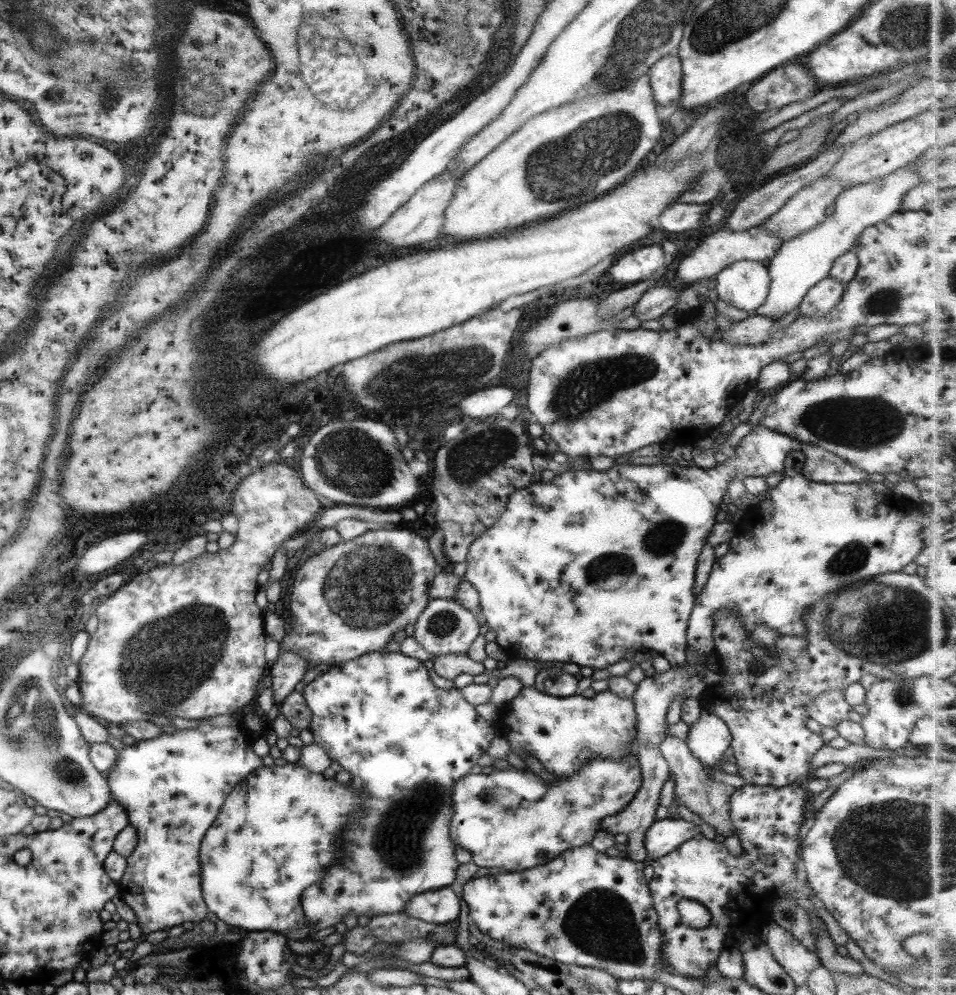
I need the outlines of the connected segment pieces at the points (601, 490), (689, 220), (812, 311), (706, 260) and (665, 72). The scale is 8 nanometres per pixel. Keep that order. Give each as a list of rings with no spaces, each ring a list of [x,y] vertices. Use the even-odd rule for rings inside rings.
[[[757,424],[755,428],[751,429],[751,432],[745,436],[745,438],[741,438],[739,444],[736,448],[735,457],[729,458],[721,463],[715,464],[713,468],[703,469],[697,468],[696,466],[689,466],[683,467],[674,464],[651,464],[651,466],[631,466],[631,464],[619,464],[615,462],[609,470],[605,470],[605,472],[597,472],[593,469],[590,470],[577,470],[576,468],[571,469],[571,471],[563,472],[558,476],[554,476],[551,482],[532,482],[529,485],[525,486],[525,488],[517,489],[515,492],[512,492],[508,495],[508,499],[506,500],[506,507],[502,508],[502,511],[499,513],[497,520],[490,526],[487,527],[470,545],[464,558],[466,562],[466,569],[462,579],[469,582],[469,584],[473,585],[473,588],[478,592],[479,602],[480,602],[480,611],[482,616],[484,616],[487,626],[491,631],[493,631],[495,638],[494,641],[497,643],[497,646],[501,648],[504,654],[507,656],[508,660],[516,659],[516,658],[527,658],[527,660],[538,660],[539,662],[571,662],[571,664],[577,664],[579,667],[589,666],[591,669],[602,669],[605,668],[608,664],[613,664],[613,662],[617,662],[625,653],[625,650],[636,651],[640,655],[644,655],[648,650],[655,650],[659,654],[663,655],[669,663],[671,668],[676,668],[677,666],[686,666],[686,657],[685,657],[685,649],[687,647],[686,644],[686,626],[687,626],[687,619],[691,612],[691,608],[694,606],[694,599],[693,599],[693,592],[691,588],[694,587],[694,566],[696,565],[696,560],[698,554],[700,553],[701,547],[703,544],[706,543],[706,538],[709,536],[709,532],[711,532],[711,527],[717,522],[717,515],[720,513],[718,510],[718,504],[721,500],[725,500],[725,492],[726,492],[726,484],[729,482],[729,479],[735,477],[747,477],[747,476],[759,476],[759,477],[767,477],[768,474],[773,473],[782,473],[783,472],[783,464],[785,460],[785,456],[787,456],[787,452],[789,451],[796,451],[799,455],[799,466],[801,468],[800,472],[803,477],[807,480],[812,480],[813,482],[823,483],[823,484],[837,484],[837,482],[841,482],[841,484],[857,484],[857,482],[863,482],[867,476],[865,476],[865,472],[859,472],[859,468],[855,468],[855,466],[851,466],[849,462],[845,462],[845,460],[839,459],[835,454],[825,450],[824,448],[818,447],[817,445],[807,444],[801,441],[791,440],[787,438],[787,436],[783,436],[781,434],[777,434],[760,426]]]
[[[697,203],[670,204],[658,217],[662,230],[667,232],[683,232],[691,226],[699,224],[709,205]]]
[[[827,276],[818,280],[811,288],[806,290],[805,296],[797,305],[799,316],[823,316],[841,298],[844,285],[838,280]]]
[[[761,225],[740,231],[722,228],[722,230],[706,236],[695,249],[677,261],[668,278],[673,282],[673,285],[677,283],[691,284],[696,281],[707,281],[709,276],[716,275],[722,268],[738,260],[766,263],[776,253],[781,243],[782,240],[779,237],[766,231]]]
[[[675,51],[654,62],[647,73],[656,104],[661,106],[678,104],[681,96],[681,69]]]

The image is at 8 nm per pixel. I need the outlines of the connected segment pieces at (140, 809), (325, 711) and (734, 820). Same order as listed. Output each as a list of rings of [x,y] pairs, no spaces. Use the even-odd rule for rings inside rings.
[[[202,719],[202,723],[194,727],[193,729],[177,729],[175,733],[167,734],[162,733],[153,740],[137,740],[131,746],[125,745],[117,753],[117,758],[114,764],[114,768],[111,768],[106,775],[107,784],[111,793],[109,802],[117,802],[121,808],[125,808],[125,814],[127,814],[127,824],[131,826],[136,832],[137,843],[135,848],[126,856],[126,866],[121,880],[116,884],[118,888],[118,894],[121,896],[121,900],[134,912],[136,918],[136,924],[142,933],[148,934],[149,932],[155,932],[155,930],[167,930],[172,926],[179,926],[182,922],[192,922],[195,925],[199,923],[205,914],[207,914],[206,904],[202,899],[202,892],[200,891],[200,867],[199,860],[199,844],[203,840],[205,832],[213,825],[215,816],[219,814],[219,810],[223,805],[223,801],[232,791],[232,788],[240,780],[243,780],[250,772],[257,770],[262,766],[261,758],[251,749],[252,740],[249,735],[246,734],[242,727],[218,727],[209,725],[207,720]]]
[[[385,650],[368,652],[367,654],[352,658],[347,662],[342,662],[332,666],[326,667],[324,672],[318,676],[313,676],[307,679],[306,685],[301,690],[306,702],[307,708],[310,710],[312,720],[309,721],[308,730],[311,732],[313,738],[312,743],[317,744],[319,748],[330,758],[330,762],[337,762],[341,766],[341,770],[345,770],[349,774],[348,787],[352,790],[360,790],[363,794],[363,802],[361,802],[361,812],[355,816],[347,816],[345,820],[345,832],[341,836],[343,846],[339,848],[337,860],[339,864],[331,864],[327,868],[325,878],[313,882],[313,886],[307,886],[301,894],[301,908],[303,911],[304,927],[298,929],[291,929],[289,932],[284,932],[283,937],[291,941],[300,941],[307,939],[307,935],[322,934],[333,931],[336,928],[341,928],[341,918],[347,914],[355,914],[355,916],[363,916],[363,914],[372,914],[372,916],[381,916],[382,914],[401,913],[406,907],[406,901],[411,900],[413,895],[428,890],[443,889],[443,887],[450,887],[455,881],[455,871],[458,864],[453,855],[455,854],[455,844],[449,838],[449,823],[453,817],[453,810],[451,810],[451,794],[453,785],[469,775],[471,766],[477,764],[477,758],[489,748],[489,743],[492,741],[495,734],[494,721],[491,725],[487,723],[482,717],[475,713],[474,706],[471,706],[465,699],[462,698],[460,689],[451,687],[450,689],[440,689],[435,687],[429,680],[427,669],[423,667],[422,662],[413,657],[403,655],[398,652],[387,652]]]
[[[788,784],[781,788],[773,785],[743,785],[734,789],[729,797],[729,822],[735,828],[735,835],[740,842],[742,853],[739,856],[731,856],[723,844],[706,840],[701,833],[693,839],[685,841],[669,854],[652,860],[653,877],[648,882],[653,908],[658,914],[658,927],[661,932],[661,957],[663,964],[674,973],[699,978],[705,975],[709,964],[713,964],[721,954],[721,950],[730,947],[738,947],[745,938],[758,936],[759,926],[770,920],[770,906],[773,901],[783,897],[791,897],[803,912],[809,914],[811,925],[811,942],[817,942],[817,930],[824,924],[819,917],[814,916],[815,910],[811,907],[817,902],[809,884],[801,885],[796,880],[796,863],[799,849],[798,837],[800,828],[804,828],[809,822],[804,815],[806,790],[801,784]],[[679,899],[694,900],[704,906],[710,913],[709,924],[705,928],[691,928],[680,922],[680,916],[675,909]]]

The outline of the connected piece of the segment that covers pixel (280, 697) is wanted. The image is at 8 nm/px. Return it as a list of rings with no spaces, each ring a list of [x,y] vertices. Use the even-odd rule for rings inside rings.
[[[285,650],[279,653],[273,664],[269,665],[271,674],[271,700],[280,713],[280,705],[293,691],[297,682],[305,679],[303,674],[309,668],[304,658]]]

